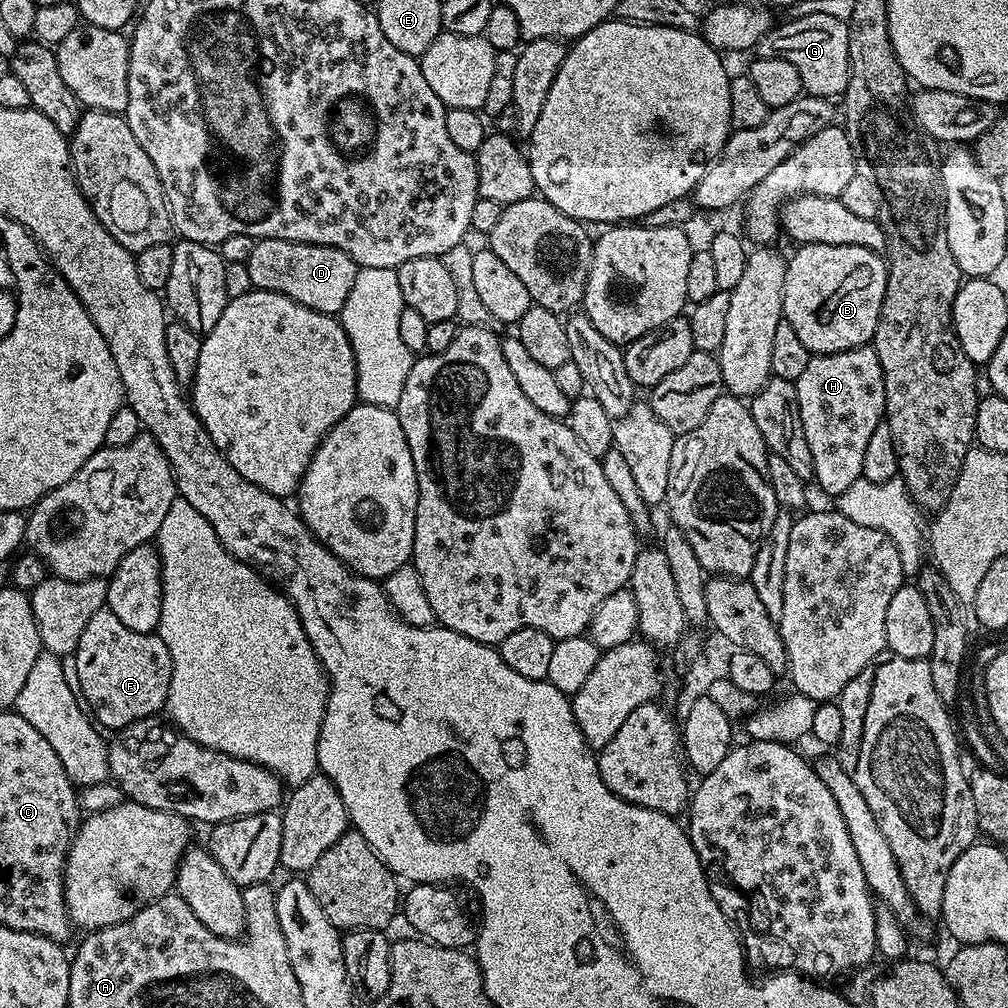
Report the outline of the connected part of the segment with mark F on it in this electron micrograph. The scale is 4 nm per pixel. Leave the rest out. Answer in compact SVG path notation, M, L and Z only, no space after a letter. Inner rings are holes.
M99 608L92 615L90 622L86 622L86 630L82 630L82 638L78 638L78 646L74 653L74 661L76 660L76 678L74 674L74 684L78 689L79 695L82 697L83 703L86 705L87 711L94 717L95 723L101 729L116 728L115 730L123 730L128 725L133 724L135 720L146 720L157 715L156 711L163 709L168 703L168 695L170 694L170 682L172 681L172 659L170 658L170 650L166 650L166 642L162 642L162 638L158 634L150 632L139 632L138 630L130 630L130 626L122 626L122 621L116 617L107 608Z

